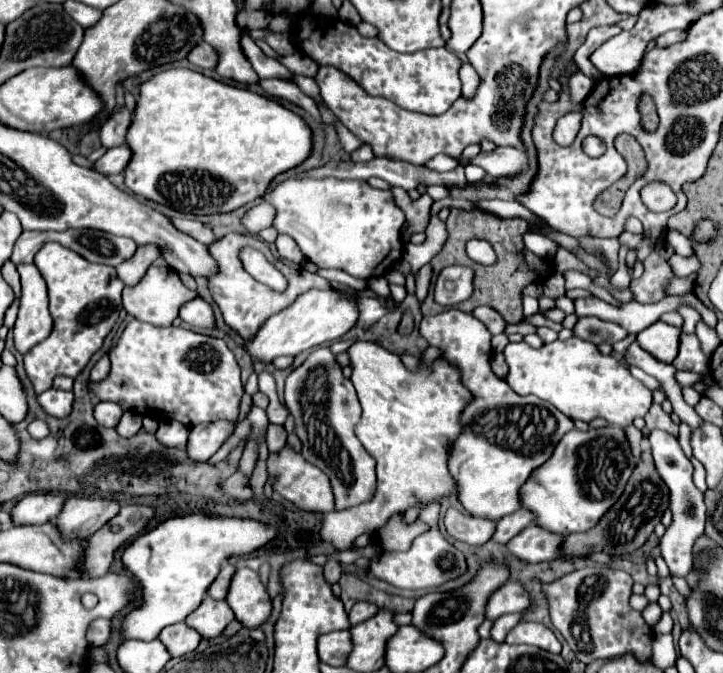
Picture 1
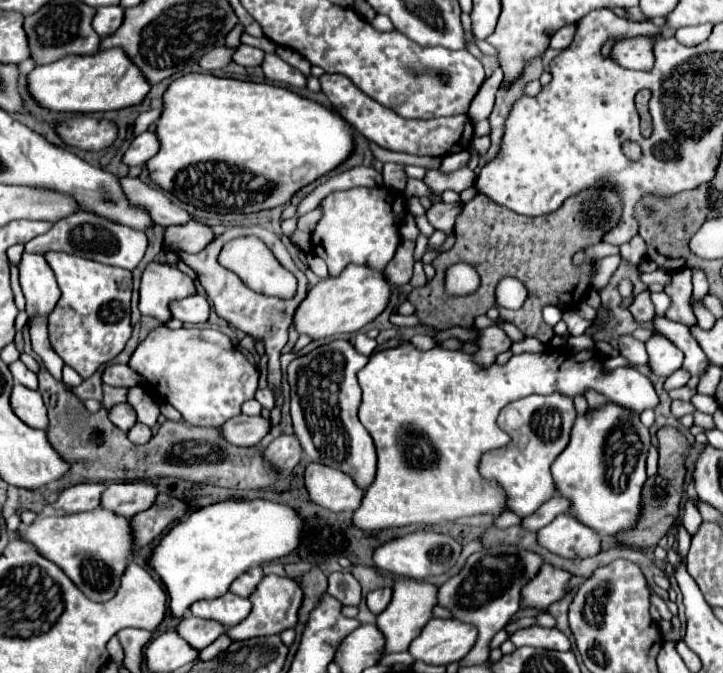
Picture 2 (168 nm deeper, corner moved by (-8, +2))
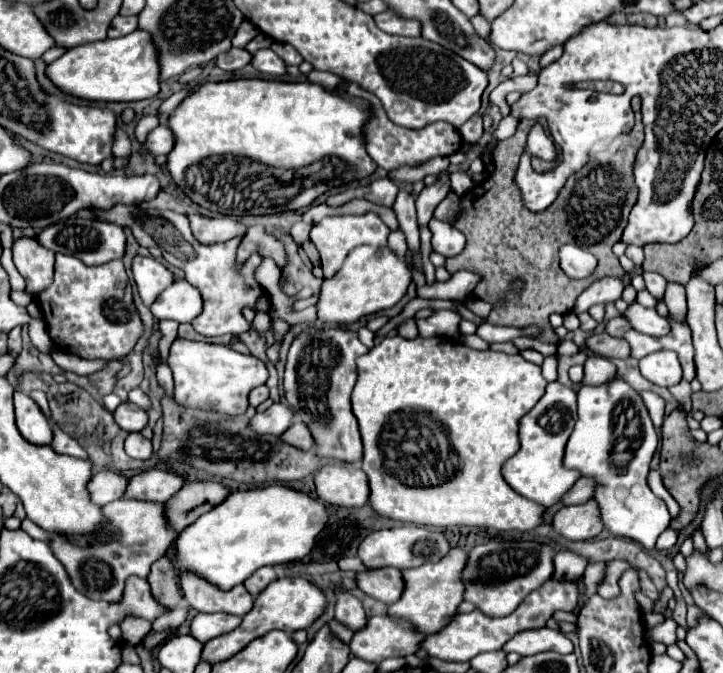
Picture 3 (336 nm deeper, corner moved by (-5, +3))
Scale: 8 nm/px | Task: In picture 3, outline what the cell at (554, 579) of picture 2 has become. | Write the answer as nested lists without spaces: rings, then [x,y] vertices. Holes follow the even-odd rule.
[[[560,550],[556,554],[556,562],[554,562],[554,578],[558,580],[576,580],[584,574],[586,566],[588,566],[588,558],[570,550]]]

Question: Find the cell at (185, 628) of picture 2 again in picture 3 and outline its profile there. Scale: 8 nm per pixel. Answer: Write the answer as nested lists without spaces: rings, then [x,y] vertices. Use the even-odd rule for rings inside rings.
[[[198,614],[192,620],[192,636],[206,644],[210,638],[222,636],[238,628],[242,622],[242,616],[234,614]]]

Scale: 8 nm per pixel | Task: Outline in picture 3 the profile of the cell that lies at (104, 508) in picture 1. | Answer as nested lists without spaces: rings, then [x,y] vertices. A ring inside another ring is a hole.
[[[150,468],[150,470],[144,470],[144,472],[140,472],[140,474],[136,474],[136,476],[130,478],[128,490],[126,490],[126,498],[166,502],[184,484],[186,484],[186,478],[180,476],[180,474],[176,474],[176,472]]]

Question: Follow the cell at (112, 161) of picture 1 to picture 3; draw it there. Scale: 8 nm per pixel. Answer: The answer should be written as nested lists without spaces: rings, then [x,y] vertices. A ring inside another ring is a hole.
[[[158,126],[156,130],[150,132],[148,140],[146,140],[146,148],[158,156],[158,154],[166,154],[174,148],[174,134],[168,126]]]

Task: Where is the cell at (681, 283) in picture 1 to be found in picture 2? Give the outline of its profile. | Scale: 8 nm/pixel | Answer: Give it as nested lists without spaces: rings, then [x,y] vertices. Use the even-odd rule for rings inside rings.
[[[657,269],[653,273],[643,273],[641,275],[641,281],[645,285],[649,285],[649,283],[661,283],[663,287],[667,287],[671,283],[671,273],[667,273],[665,269]]]

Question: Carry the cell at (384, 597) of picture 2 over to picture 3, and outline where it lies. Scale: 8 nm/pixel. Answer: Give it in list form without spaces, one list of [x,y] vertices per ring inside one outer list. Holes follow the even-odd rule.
[[[398,568],[356,572],[356,584],[364,594],[368,594],[384,604],[394,604],[402,596],[402,590],[404,590],[402,570],[398,570]]]

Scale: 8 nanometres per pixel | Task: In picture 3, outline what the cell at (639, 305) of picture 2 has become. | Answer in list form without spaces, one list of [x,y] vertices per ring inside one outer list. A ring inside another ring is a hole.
[[[616,316],[612,318],[608,324],[606,324],[606,332],[610,336],[616,336],[616,338],[624,338],[624,332],[630,328],[630,324],[626,324],[626,320],[622,316]]]

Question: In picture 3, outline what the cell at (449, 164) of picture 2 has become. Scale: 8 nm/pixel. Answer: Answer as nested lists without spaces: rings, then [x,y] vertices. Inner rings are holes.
[[[448,172],[440,174],[440,180],[432,186],[426,186],[414,200],[416,200],[416,210],[418,210],[418,224],[426,226],[434,214],[434,208],[444,200],[448,192]]]

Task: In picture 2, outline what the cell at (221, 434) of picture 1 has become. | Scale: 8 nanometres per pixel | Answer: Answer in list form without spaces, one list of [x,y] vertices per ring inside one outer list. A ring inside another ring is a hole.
[[[237,415],[219,427],[221,439],[237,447],[253,447],[269,433],[269,419]]]

